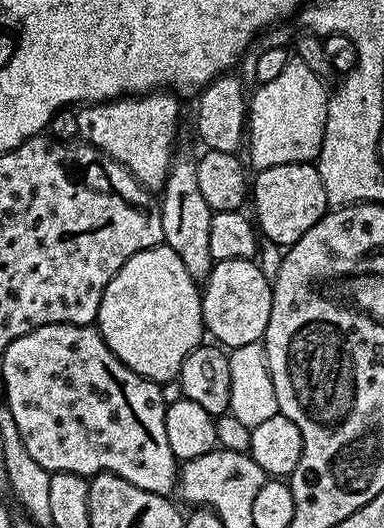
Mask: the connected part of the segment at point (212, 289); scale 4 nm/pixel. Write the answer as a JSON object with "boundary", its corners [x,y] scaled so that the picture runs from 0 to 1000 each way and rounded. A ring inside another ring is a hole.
{"boundary":[[[648,489],[560,496],[536,534],[526,536],[529,616],[573,657],[609,659],[677,646],[701,614],[711,534],[698,521],[695,527],[685,521],[669,498]]]}

